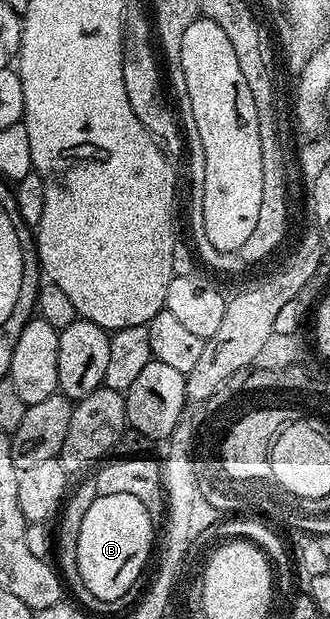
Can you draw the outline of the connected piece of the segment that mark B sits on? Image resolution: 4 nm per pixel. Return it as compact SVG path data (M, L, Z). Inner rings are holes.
M106 494L104 496L97 496L94 501L86 505L80 518L80 530L78 531L78 539L76 540L76 562L78 563L78 571L82 575L82 583L86 583L86 587L94 595L98 595L102 599L107 601L119 602L120 597L124 597L132 588L136 585L136 580L140 577L140 572L144 569L144 564L148 561L148 556L154 553L154 543L152 547L152 525L154 525L154 518L148 514L146 507L141 501L133 497L132 495L124 494Z

